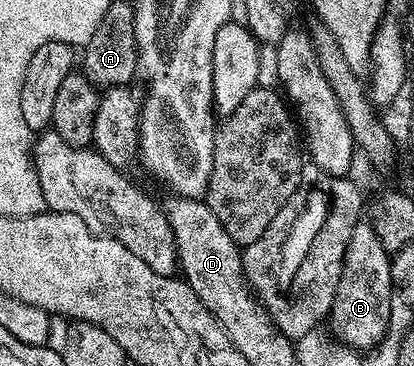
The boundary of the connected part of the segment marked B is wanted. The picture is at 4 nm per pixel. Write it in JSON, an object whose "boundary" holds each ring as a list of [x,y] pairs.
{"boundary":[[[363,218],[351,232],[344,253],[343,272],[336,286],[336,296],[327,319],[330,333],[340,342],[356,350],[371,350],[380,345],[387,333],[395,291],[391,280],[390,253],[375,236],[372,223]]]}

